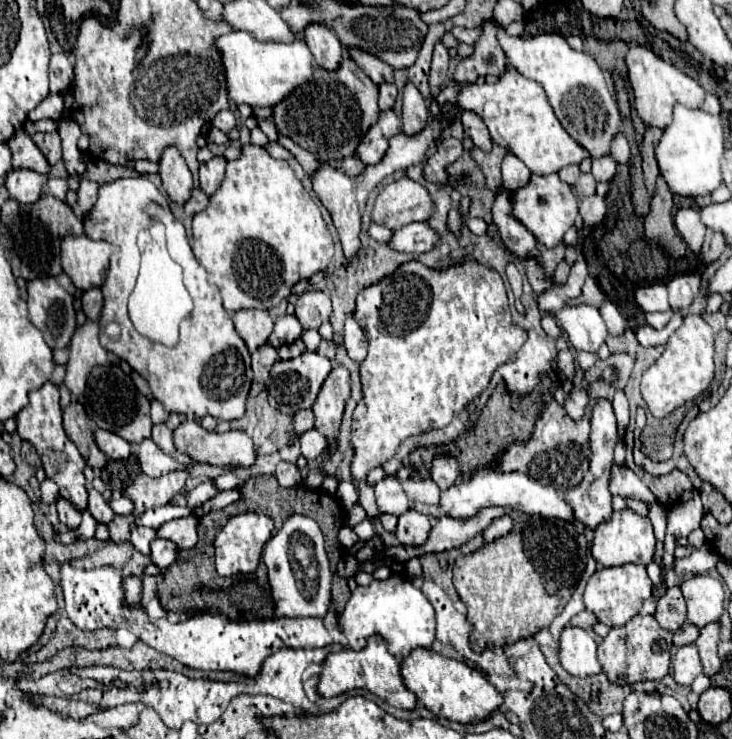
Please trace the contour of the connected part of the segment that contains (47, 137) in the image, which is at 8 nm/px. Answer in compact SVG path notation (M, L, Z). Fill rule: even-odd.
M53 131L53 133L35 133L31 139L43 151L49 165L55 165L61 159L61 137L59 137L57 131Z

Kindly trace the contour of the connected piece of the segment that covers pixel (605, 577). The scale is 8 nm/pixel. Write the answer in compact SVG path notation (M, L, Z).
M627 563L619 567L599 569L593 573L585 589L585 607L597 617L597 621L609 627L621 627L641 611L643 601L647 601L649 597L651 597L651 579L647 577L645 567Z

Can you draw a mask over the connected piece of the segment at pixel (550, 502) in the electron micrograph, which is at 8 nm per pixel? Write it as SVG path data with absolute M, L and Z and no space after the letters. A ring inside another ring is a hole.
M497 469L491 471L475 471L471 479L459 479L441 495L443 513L455 519L469 519L471 515L479 513L483 507L499 505L505 509L513 509L525 515L541 515L541 517L557 517L557 519L573 519L573 509L567 503L565 495L555 487L541 485L529 479L523 473L503 473Z

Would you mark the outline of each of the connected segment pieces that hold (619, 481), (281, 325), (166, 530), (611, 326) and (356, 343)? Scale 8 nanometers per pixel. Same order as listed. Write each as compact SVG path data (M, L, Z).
M613 465L611 469L611 493L613 495L621 495L625 499L639 499L645 505L653 505L657 499L655 495L649 491L649 487L629 469L629 467L619 467Z
M283 315L275 321L275 327L273 327L273 333L269 335L267 343L275 349L279 349L281 345L289 345L293 343L295 339L299 339L303 333L301 329L301 323L295 319L295 317L289 317L289 315Z
M197 517L171 519L157 529L157 535L163 539L175 539L181 549L191 549L197 543L197 523Z
M605 301L599 309L599 313L603 315L603 321L607 325L607 331L609 335L621 335L629 329L629 323L627 319L621 315L621 311L617 309L617 305L613 301Z
M349 313L347 319L345 319L343 339L345 339L343 345L345 345L345 349L347 349L347 355L349 355L353 361L361 363L361 361L365 359L365 355L367 355L367 337L365 337L363 329L359 327L359 323L355 321L353 313Z

